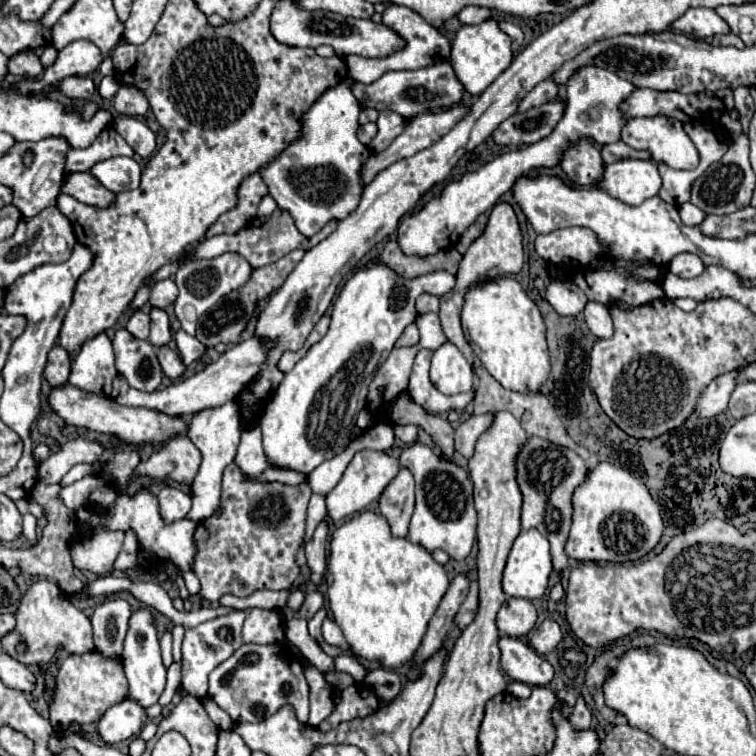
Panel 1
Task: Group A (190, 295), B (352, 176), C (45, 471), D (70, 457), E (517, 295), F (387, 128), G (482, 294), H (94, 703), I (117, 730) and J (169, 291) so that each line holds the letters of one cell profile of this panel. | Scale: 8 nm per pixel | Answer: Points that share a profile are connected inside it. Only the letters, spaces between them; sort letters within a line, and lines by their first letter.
A
B
C D
E G
F
H
I
J

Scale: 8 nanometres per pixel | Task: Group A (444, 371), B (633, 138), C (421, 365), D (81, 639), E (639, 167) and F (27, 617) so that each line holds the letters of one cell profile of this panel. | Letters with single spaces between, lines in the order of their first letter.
A
B
C
D F
E

